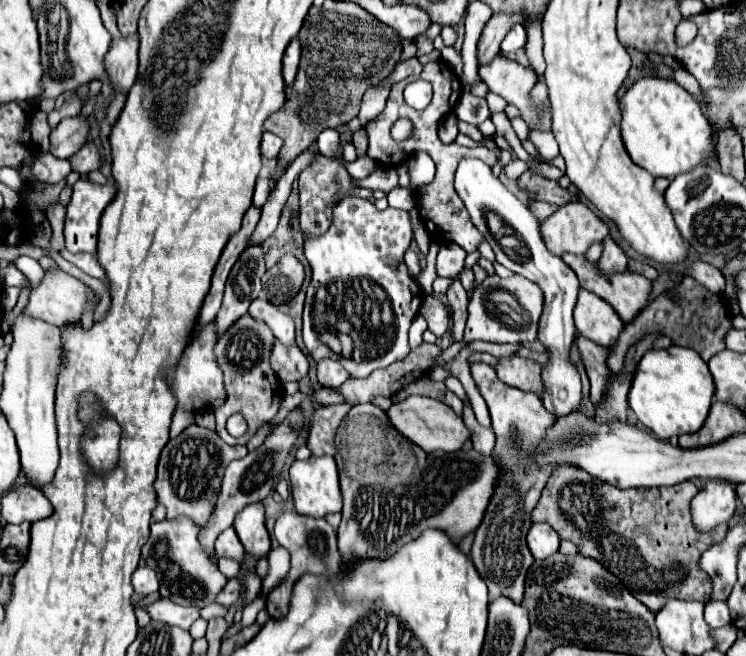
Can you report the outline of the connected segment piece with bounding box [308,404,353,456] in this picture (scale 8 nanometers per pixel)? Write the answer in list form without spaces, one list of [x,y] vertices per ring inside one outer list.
[[[336,404],[336,406],[322,406],[314,414],[314,422],[308,436],[308,448],[314,456],[334,456],[334,436],[336,430],[346,416],[346,412],[352,408],[352,404]]]

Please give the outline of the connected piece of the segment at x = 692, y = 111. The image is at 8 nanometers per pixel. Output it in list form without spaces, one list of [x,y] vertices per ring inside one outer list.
[[[640,78],[620,98],[622,138],[630,158],[652,176],[674,178],[704,164],[716,154],[714,128],[700,104],[680,84],[664,78]]]

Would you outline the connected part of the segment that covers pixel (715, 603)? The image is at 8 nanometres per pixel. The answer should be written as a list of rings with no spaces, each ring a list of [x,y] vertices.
[[[712,600],[706,604],[706,622],[712,628],[722,628],[730,624],[730,612],[726,600]]]

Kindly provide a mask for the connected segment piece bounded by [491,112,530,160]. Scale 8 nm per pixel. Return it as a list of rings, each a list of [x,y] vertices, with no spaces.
[[[504,112],[493,114],[491,116],[491,120],[496,127],[496,133],[502,134],[509,144],[512,144],[512,148],[514,148],[516,156],[518,156],[518,158],[522,158],[522,160],[530,160],[530,156],[524,152],[521,141],[515,134],[511,126],[511,122],[507,118],[506,114]]]

